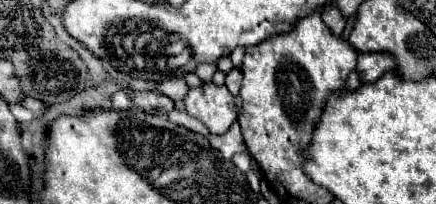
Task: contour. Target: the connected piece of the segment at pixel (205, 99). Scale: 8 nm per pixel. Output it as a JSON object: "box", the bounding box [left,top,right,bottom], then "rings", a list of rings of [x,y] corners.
{"box":[184,82,238,134],"rings":[[[212,82],[200,88],[190,88],[184,104],[186,112],[204,122],[212,134],[224,134],[238,116],[234,96],[228,92],[228,88]]]}

